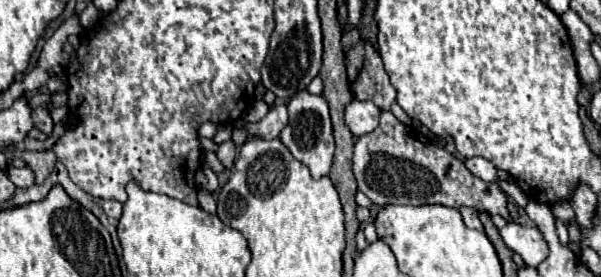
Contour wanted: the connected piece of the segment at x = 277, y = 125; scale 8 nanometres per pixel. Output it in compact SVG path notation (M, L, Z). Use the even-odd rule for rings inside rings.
M276 104L276 106L270 108L270 112L260 122L246 124L246 130L248 130L248 134L260 134L262 138L274 140L274 138L278 138L278 134L286 126L286 122L288 122L286 106L284 104Z

